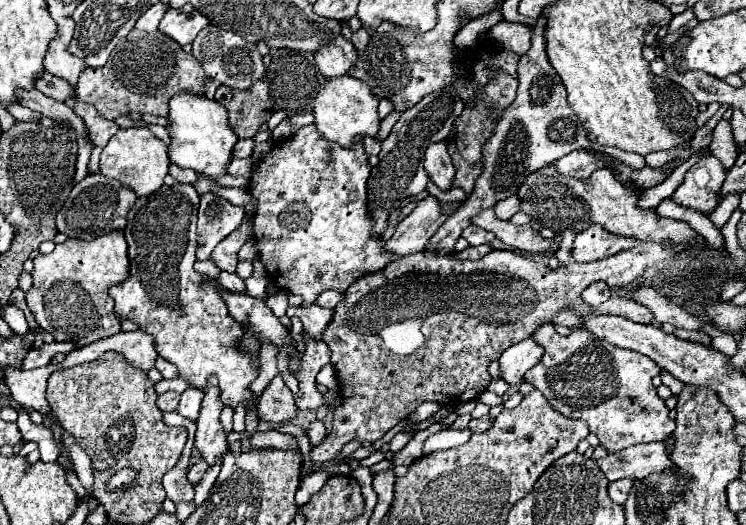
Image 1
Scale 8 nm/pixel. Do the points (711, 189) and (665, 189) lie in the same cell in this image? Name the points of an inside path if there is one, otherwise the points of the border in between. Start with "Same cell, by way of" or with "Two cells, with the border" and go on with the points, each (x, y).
Two cells, with the border (672, 198), (673, 193), (685, 180), (687, 171), (704, 154)

